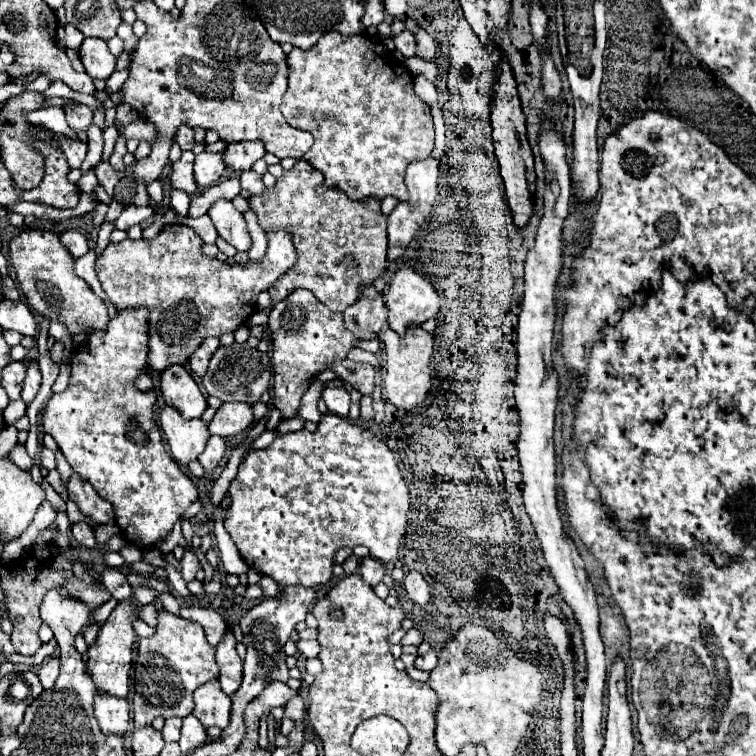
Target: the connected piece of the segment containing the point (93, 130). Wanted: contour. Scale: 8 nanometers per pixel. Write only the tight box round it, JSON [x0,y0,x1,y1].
[80,124,103,174]

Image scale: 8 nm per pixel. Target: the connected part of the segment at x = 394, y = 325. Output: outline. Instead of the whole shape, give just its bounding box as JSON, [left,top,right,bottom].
[384,266,440,336]

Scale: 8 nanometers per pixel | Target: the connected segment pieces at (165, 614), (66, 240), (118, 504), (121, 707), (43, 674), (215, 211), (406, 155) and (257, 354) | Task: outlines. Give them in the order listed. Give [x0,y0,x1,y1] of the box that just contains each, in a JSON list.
[[132,608,218,726],[60,230,90,258],[42,306,198,550],[94,696,130,736],[38,656,58,690],[208,200,250,250],[282,32,434,200],[202,344,272,404]]

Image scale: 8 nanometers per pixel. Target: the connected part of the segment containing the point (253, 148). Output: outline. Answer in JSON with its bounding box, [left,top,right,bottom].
[222,142,266,172]

